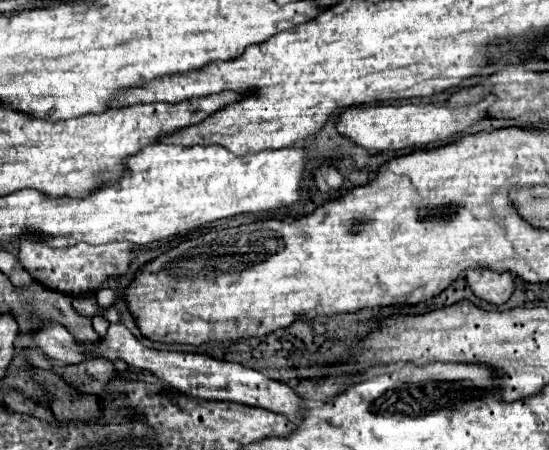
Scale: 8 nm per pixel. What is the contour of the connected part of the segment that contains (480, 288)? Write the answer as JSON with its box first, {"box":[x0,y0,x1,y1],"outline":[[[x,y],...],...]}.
{"box":[464,267,514,305],"outline":[[[482,267],[482,269],[464,271],[464,277],[476,297],[480,297],[488,303],[494,303],[494,305],[508,301],[514,291],[514,277],[508,271],[498,273],[498,271]]]}

